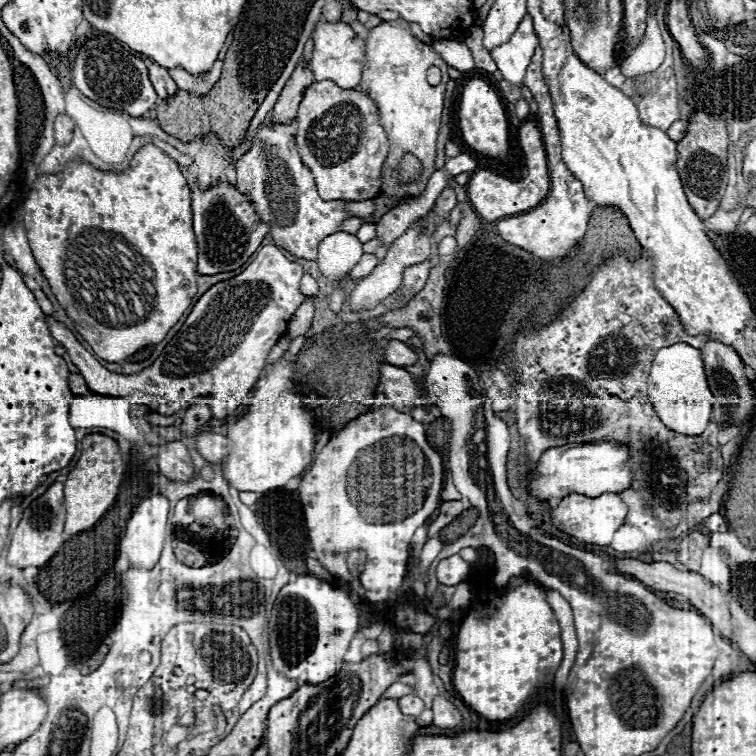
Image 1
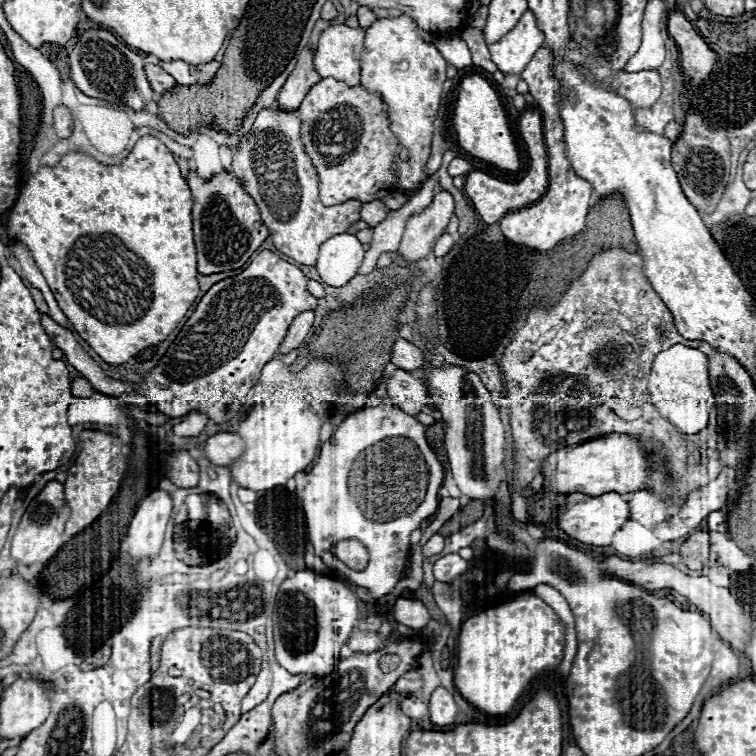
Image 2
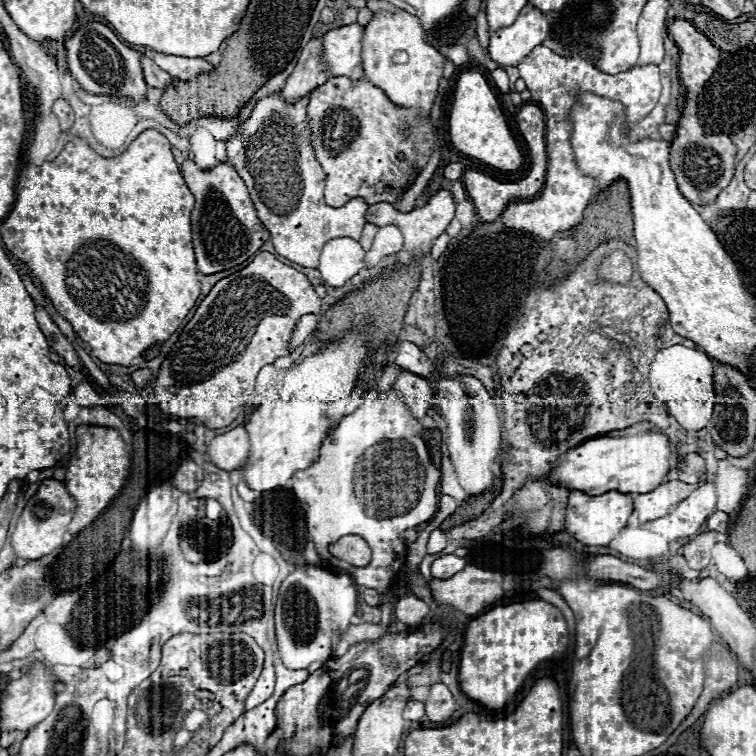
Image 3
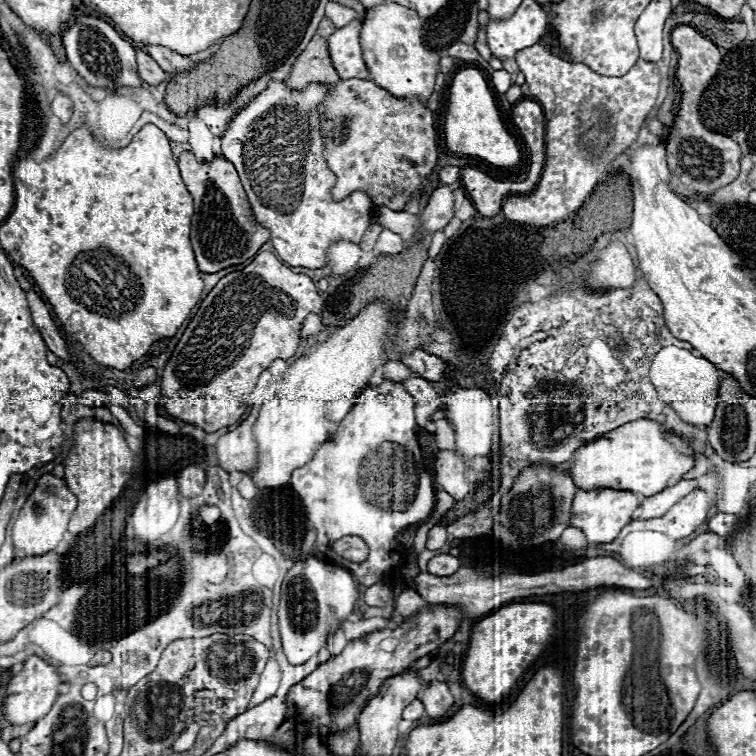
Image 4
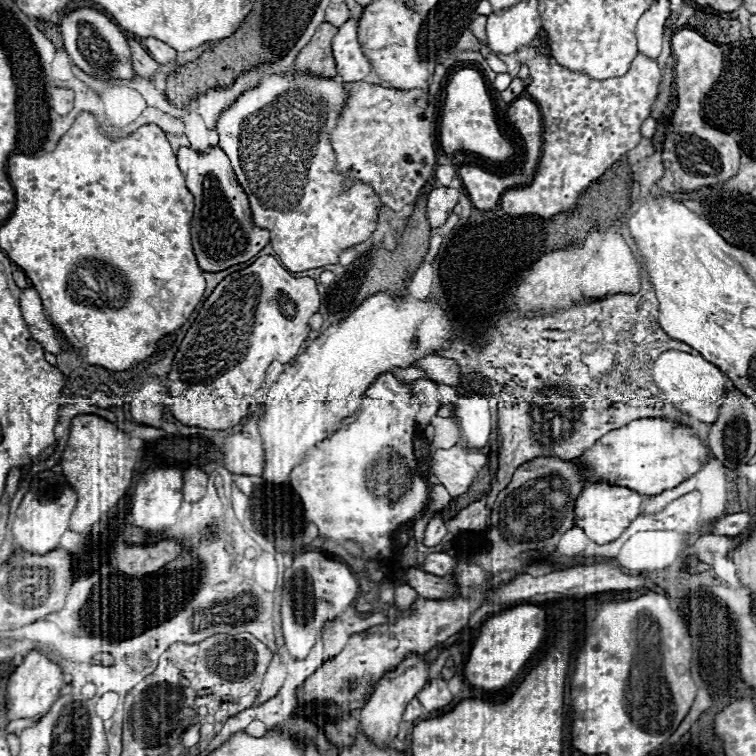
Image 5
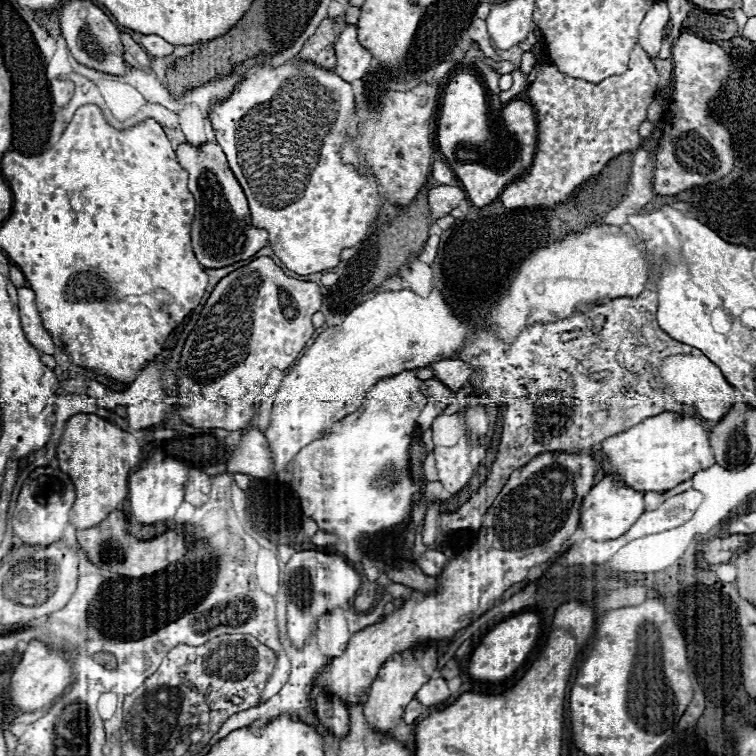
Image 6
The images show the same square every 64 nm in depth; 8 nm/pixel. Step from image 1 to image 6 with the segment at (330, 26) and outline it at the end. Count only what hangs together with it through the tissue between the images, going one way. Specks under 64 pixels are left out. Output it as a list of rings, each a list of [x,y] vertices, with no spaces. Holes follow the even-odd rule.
[[[346,26],[340,34],[340,38],[336,40],[336,74],[346,80],[346,82],[354,82],[358,78],[364,78],[372,60],[372,54],[358,44],[356,40],[356,26]]]

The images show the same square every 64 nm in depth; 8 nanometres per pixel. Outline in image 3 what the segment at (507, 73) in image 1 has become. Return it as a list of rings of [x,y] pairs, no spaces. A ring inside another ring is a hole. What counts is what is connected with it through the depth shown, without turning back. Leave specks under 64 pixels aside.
[[[528,2],[520,10],[514,24],[490,32],[488,50],[492,60],[498,62],[500,68],[518,66],[530,50],[534,50],[548,38],[550,22],[550,16],[546,16],[538,8],[532,8],[532,4]]]

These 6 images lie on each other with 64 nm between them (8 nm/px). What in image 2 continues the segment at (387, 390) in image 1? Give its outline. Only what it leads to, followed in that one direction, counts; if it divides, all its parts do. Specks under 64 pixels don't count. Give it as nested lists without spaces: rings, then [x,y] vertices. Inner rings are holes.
[[[396,370],[388,380],[388,398],[406,414],[418,414],[428,405],[429,394],[424,380],[414,378],[406,370]]]

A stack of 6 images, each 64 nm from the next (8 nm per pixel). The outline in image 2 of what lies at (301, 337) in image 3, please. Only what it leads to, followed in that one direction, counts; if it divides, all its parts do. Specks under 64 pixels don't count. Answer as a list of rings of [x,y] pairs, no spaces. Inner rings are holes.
[[[302,312],[290,326],[288,330],[288,336],[284,338],[280,350],[278,350],[278,356],[280,354],[288,354],[290,350],[302,346],[304,338],[308,336],[308,332],[312,330],[312,324],[314,324],[314,312]]]

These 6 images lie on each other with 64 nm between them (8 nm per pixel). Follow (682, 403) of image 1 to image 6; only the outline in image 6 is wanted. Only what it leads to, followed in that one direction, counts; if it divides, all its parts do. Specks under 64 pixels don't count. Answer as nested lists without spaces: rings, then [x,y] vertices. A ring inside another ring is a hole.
[[[670,356],[664,360],[664,364],[660,368],[660,378],[666,384],[666,390],[670,390],[680,402],[692,406],[702,420],[718,422],[732,408],[736,408],[736,410],[748,408],[748,404],[744,402],[740,392],[734,390],[726,382],[726,378],[720,374],[720,370],[706,356]]]

